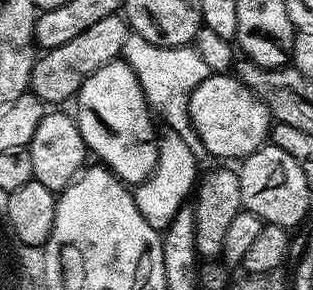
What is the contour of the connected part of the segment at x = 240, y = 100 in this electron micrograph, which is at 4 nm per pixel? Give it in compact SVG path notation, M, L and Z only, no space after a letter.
M210 73L191 93L189 117L199 140L217 161L243 160L255 149L264 147L271 135L269 110L233 73Z

